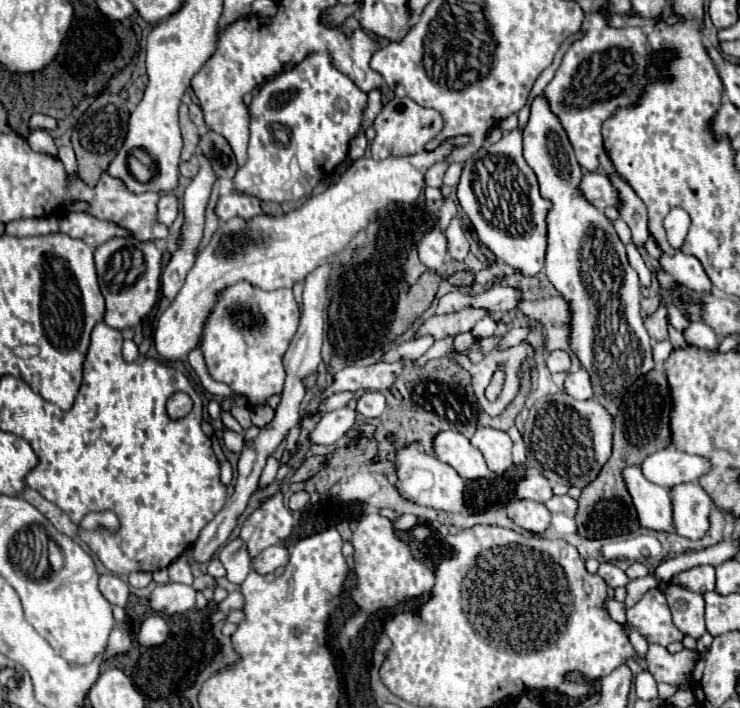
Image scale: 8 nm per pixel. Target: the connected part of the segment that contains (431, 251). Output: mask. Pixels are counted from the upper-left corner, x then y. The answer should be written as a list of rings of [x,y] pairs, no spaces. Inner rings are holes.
[[[439,228],[425,232],[417,244],[417,252],[419,252],[419,260],[427,268],[441,270],[443,264],[447,262],[447,238],[445,238],[445,234]]]

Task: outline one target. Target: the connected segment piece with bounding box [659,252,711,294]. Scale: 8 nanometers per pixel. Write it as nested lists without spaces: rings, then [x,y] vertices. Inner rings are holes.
[[[661,254],[659,258],[661,268],[671,274],[681,286],[697,292],[697,294],[707,294],[711,292],[711,282],[709,276],[705,274],[701,262],[695,256],[687,256],[687,254],[675,254],[675,256],[667,256]]]

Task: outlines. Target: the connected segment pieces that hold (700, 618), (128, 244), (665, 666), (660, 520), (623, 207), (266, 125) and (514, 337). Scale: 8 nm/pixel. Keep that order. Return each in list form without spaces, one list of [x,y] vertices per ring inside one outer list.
[[[667,586],[665,596],[673,614],[673,624],[679,628],[679,632],[699,640],[705,634],[703,596],[689,592],[681,586]]]
[[[135,238],[107,240],[95,248],[95,266],[99,276],[99,286],[105,296],[107,314],[105,324],[117,330],[131,328],[139,324],[155,306],[159,296],[161,280],[161,258],[163,252],[153,242],[137,242]]]
[[[651,644],[645,662],[657,682],[679,686],[691,678],[697,658],[699,658],[697,650],[681,650],[681,652],[669,654],[663,646]]]
[[[637,464],[625,466],[621,470],[621,474],[623,474],[625,486],[633,498],[633,506],[637,510],[641,526],[651,528],[651,530],[673,532],[669,490],[649,482]]]
[[[609,175],[609,178],[613,186],[619,191],[621,201],[618,208],[619,216],[631,228],[633,244],[637,248],[643,248],[647,238],[649,238],[649,232],[647,232],[647,208],[625,181],[612,175]]]
[[[317,52],[317,54],[311,54],[309,58],[305,58],[301,64],[297,64],[293,70],[289,72],[283,72],[279,74],[277,78],[265,82],[259,92],[255,94],[249,110],[251,110],[251,138],[249,138],[249,158],[245,162],[245,166],[235,174],[233,178],[233,184],[237,190],[241,192],[247,192],[251,196],[257,196],[259,200],[269,200],[269,202],[299,202],[299,200],[305,200],[311,196],[313,188],[317,186],[317,182],[323,180],[323,176],[331,174],[345,158],[347,158],[347,146],[351,142],[351,138],[355,138],[357,134],[363,132],[363,126],[361,126],[361,120],[363,120],[363,110],[365,110],[365,104],[367,104],[367,94],[361,92],[345,74],[341,74],[333,64],[331,64],[331,56],[327,52]]]
[[[521,325],[519,328],[515,328],[509,336],[505,336],[505,338],[499,342],[499,348],[501,348],[501,350],[505,350],[505,348],[511,348],[511,346],[517,346],[521,340],[525,340],[525,338],[527,338],[529,334],[527,332],[531,332],[534,329],[536,329],[536,327],[528,325]]]

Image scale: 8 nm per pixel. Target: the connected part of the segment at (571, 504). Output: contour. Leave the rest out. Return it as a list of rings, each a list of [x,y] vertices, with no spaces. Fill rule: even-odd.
[[[553,496],[551,500],[545,502],[545,506],[551,514],[575,516],[575,512],[577,512],[577,502],[571,496]]]

